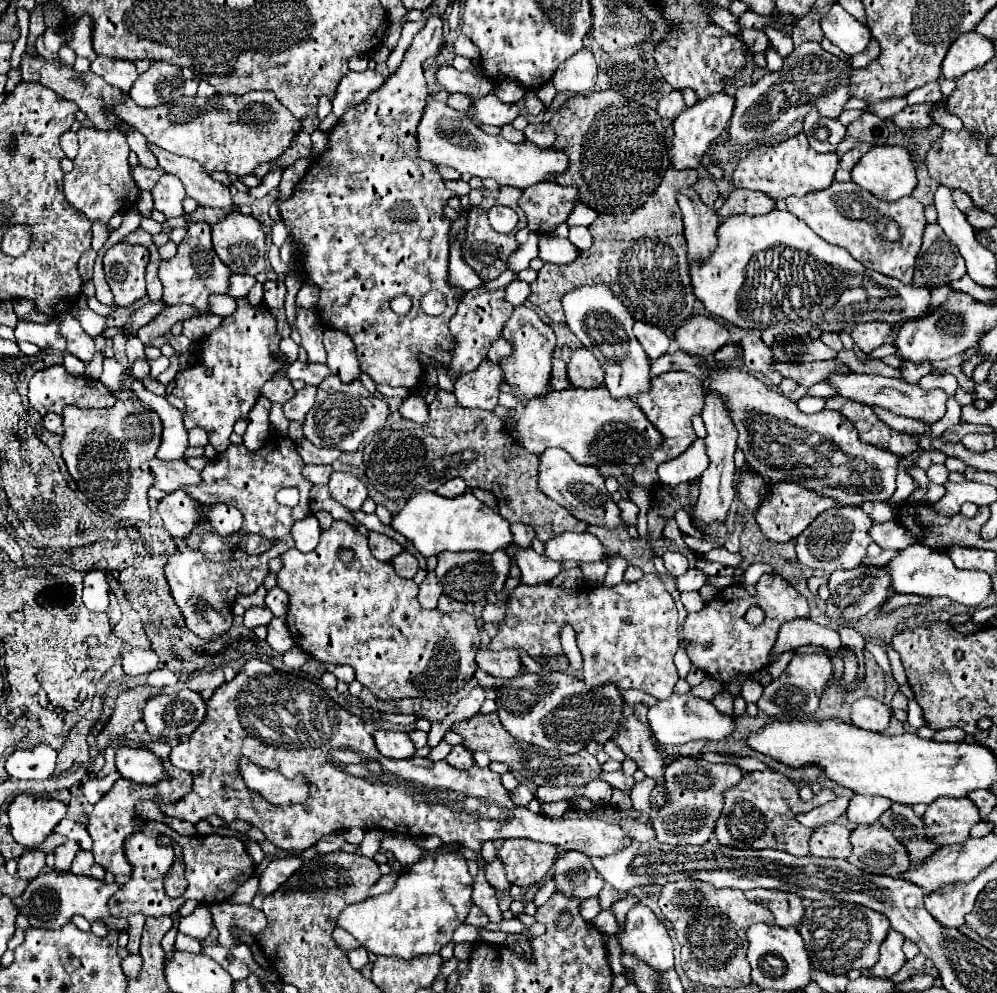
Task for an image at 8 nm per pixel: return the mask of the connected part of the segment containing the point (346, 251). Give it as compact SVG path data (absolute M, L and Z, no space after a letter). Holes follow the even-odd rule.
M430 15L426 25L422 27L422 31L418 31L418 35L414 37L412 45L406 49L406 55L404 55L404 61L402 65L398 67L398 71L394 73L394 77L388 77L386 83L374 91L370 95L370 99L366 99L366 103L358 105L356 109L350 109L342 121L330 131L328 135L328 141L330 141L330 149L326 153L322 153L320 157L316 157L312 161L312 165L308 167L308 173L302 177L302 181L294 187L292 195L280 203L280 215L284 221L288 221L288 229L290 233L294 235L296 243L302 243L308 251L308 257L306 261L302 263L302 279L308 281L308 283L316 283L320 287L320 301L318 301L318 315L322 319L324 325L328 327L334 327L334 329L340 329L344 333L348 333L356 345L356 355L358 359L362 361L362 371L368 373L372 377L372 381L376 385L390 385L390 387L408 387L408 389L414 389L414 387L420 387L422 385L422 369L420 369L420 361L418 361L418 353L424 353L436 361L440 361L442 365L448 363L450 355L448 355L448 349L452 347L452 337L450 337L450 331L448 331L448 321L452 319L456 307L458 307L458 301L462 299L464 291L458 291L458 289L452 289L448 287L448 264L449 264L449 231L450 220L444 215L444 205L448 203L448 199L454 195L452 191L448 191L444 187L444 179L440 177L436 165L432 163L426 163L422 159L418 159L416 155L416 125L420 121L420 115L426 107L426 97L428 97L428 89L426 89L426 81L424 81L424 75L422 75L422 63L430 57L436 57L440 55L442 51L442 41L444 41L444 35L442 35L442 15ZM396 295L408 295L412 299L412 309L406 313L406 315L396 315L392 309L390 309L390 301L396 297Z

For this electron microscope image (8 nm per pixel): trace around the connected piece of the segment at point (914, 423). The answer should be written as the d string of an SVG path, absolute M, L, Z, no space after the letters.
M874 407L874 411L880 415L880 419L884 419L892 429L896 431L902 431L902 433L926 433L930 429L930 425L926 421L920 421L920 419L908 419L908 417L898 417L890 411L884 411L884 409L878 409Z

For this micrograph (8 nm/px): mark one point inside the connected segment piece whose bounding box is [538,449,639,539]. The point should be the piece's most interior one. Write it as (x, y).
(579, 489)

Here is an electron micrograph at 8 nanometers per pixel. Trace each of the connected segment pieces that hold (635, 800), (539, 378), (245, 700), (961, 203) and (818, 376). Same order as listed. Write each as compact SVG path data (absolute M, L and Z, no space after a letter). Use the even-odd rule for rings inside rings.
M646 777L642 783L636 783L634 789L630 791L632 809L638 813L638 817L636 817L638 823L646 823L650 819L650 793L652 793L654 785L656 785L656 781Z
M518 305L518 307L514 307L514 313L504 327L504 339L512 345L514 353L508 361L502 361L500 367L504 371L506 383L510 383L514 387L514 395L520 401L528 401L528 399L534 399L534 397L548 393L550 391L548 389L550 359L552 359L554 343L556 343L556 337L552 333L550 325L544 323L538 317L538 313L534 309L530 309L528 305Z
M260 659L246 661L230 683L214 691L206 707L206 719L200 727L170 753L172 765L194 773L200 771L200 775L194 777L190 795L178 799L178 803L170 803L170 807L160 803L162 813L190 823L206 819L212 813L226 823L244 819L264 831L276 847L298 851L312 847L322 835L352 827L364 831L382 829L384 833L400 833L406 837L436 835L442 843L458 841L478 855L479 871L474 877L472 901L492 923L502 919L502 911L498 909L496 889L484 874L485 861L481 856L484 841L520 837L580 851L588 857L606 857L632 843L618 823L598 819L550 819L530 813L510 799L500 783L500 775L490 769L474 765L472 769L460 771L446 761L382 757L360 717L340 709L316 683L304 679L298 685L296 675L282 675L282 671L276 671ZM238 757L248 757L256 765L278 769L290 779L296 773L304 773L312 783L310 799L302 805L282 807L266 803L260 795L246 789L236 771ZM466 797L480 799L488 809L494 805L494 817L484 811L482 815L466 813L462 809Z
M954 189L952 193L954 193L954 205L956 205L958 209L962 209L962 213L964 213L964 215L966 215L968 211L972 211L972 209L978 209L978 207L974 207L974 201L972 201L964 191Z
M774 361L774 369L788 379L794 379L796 383L810 387L814 383L824 381L830 373L840 371L840 373L848 373L848 367L836 363L836 361L822 361L822 363L782 363L782 361Z

